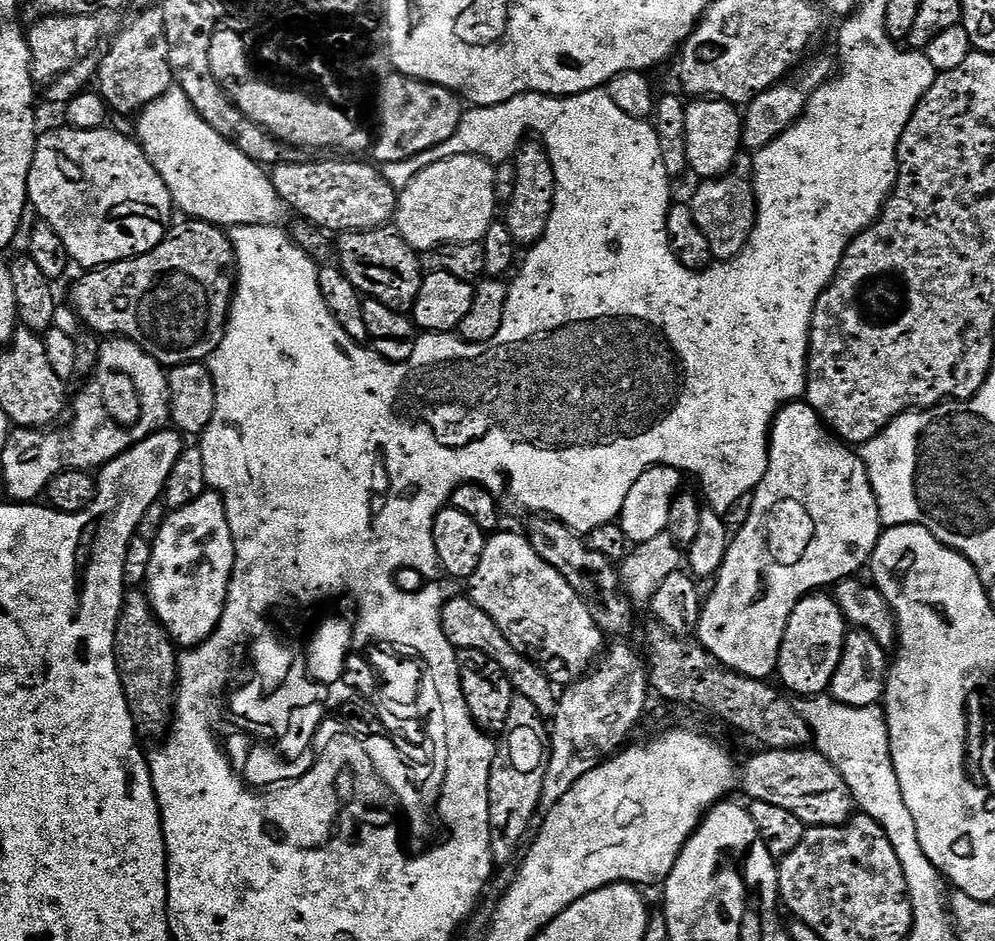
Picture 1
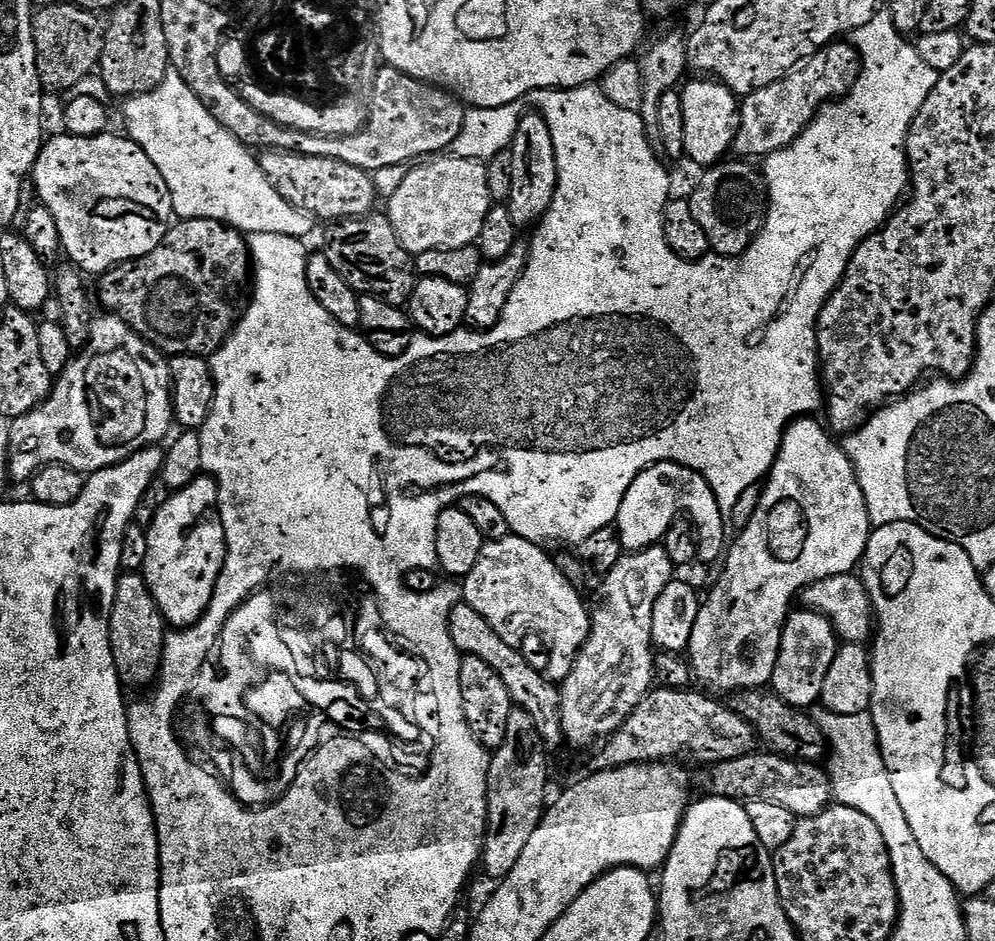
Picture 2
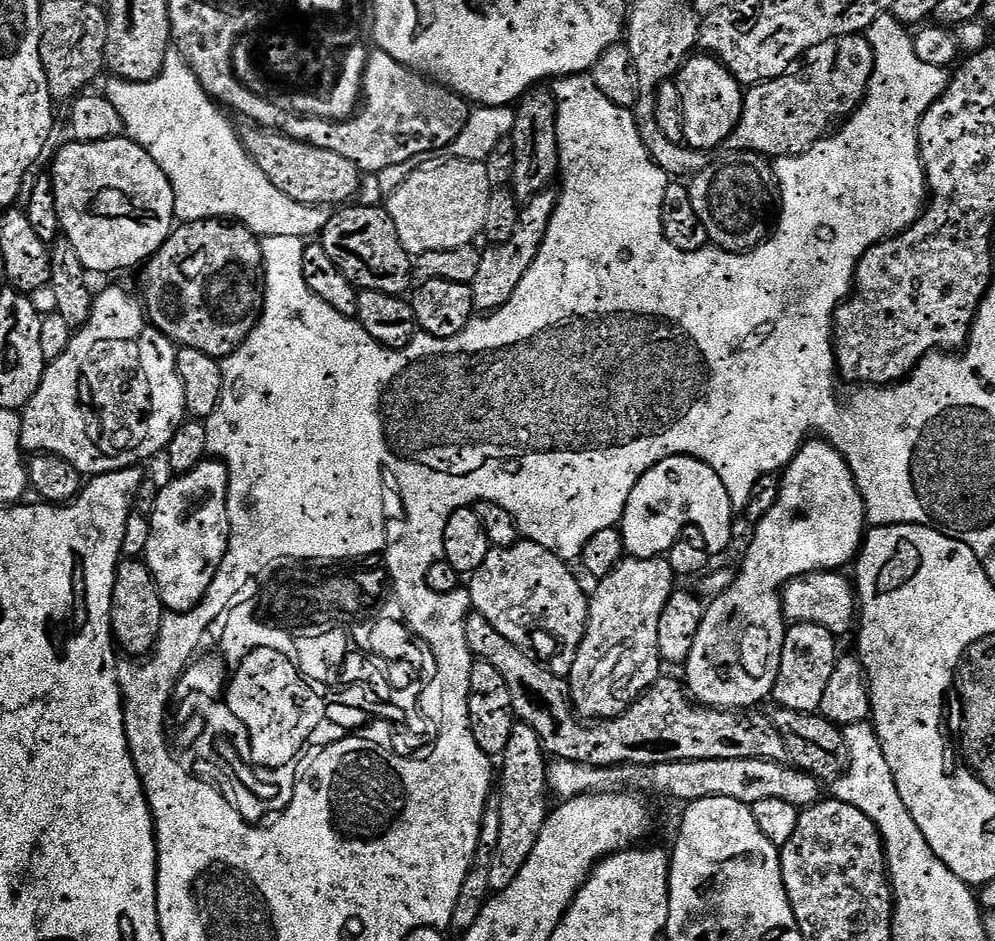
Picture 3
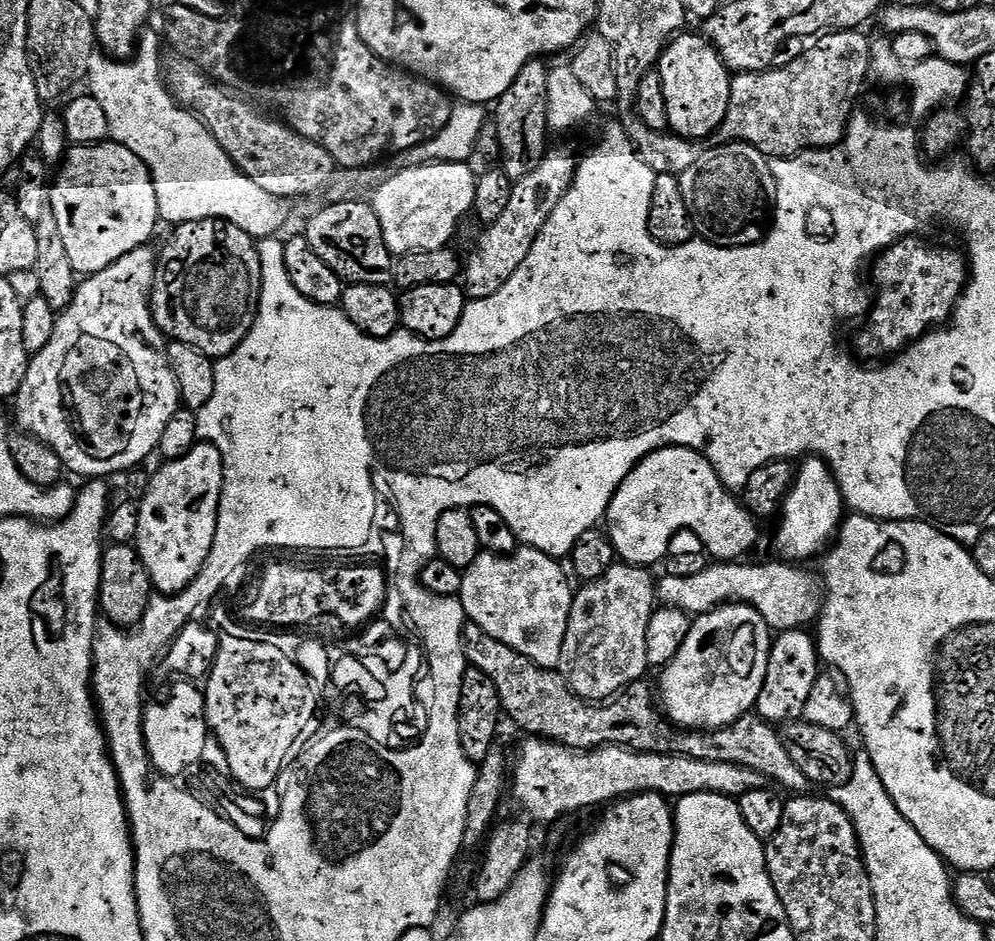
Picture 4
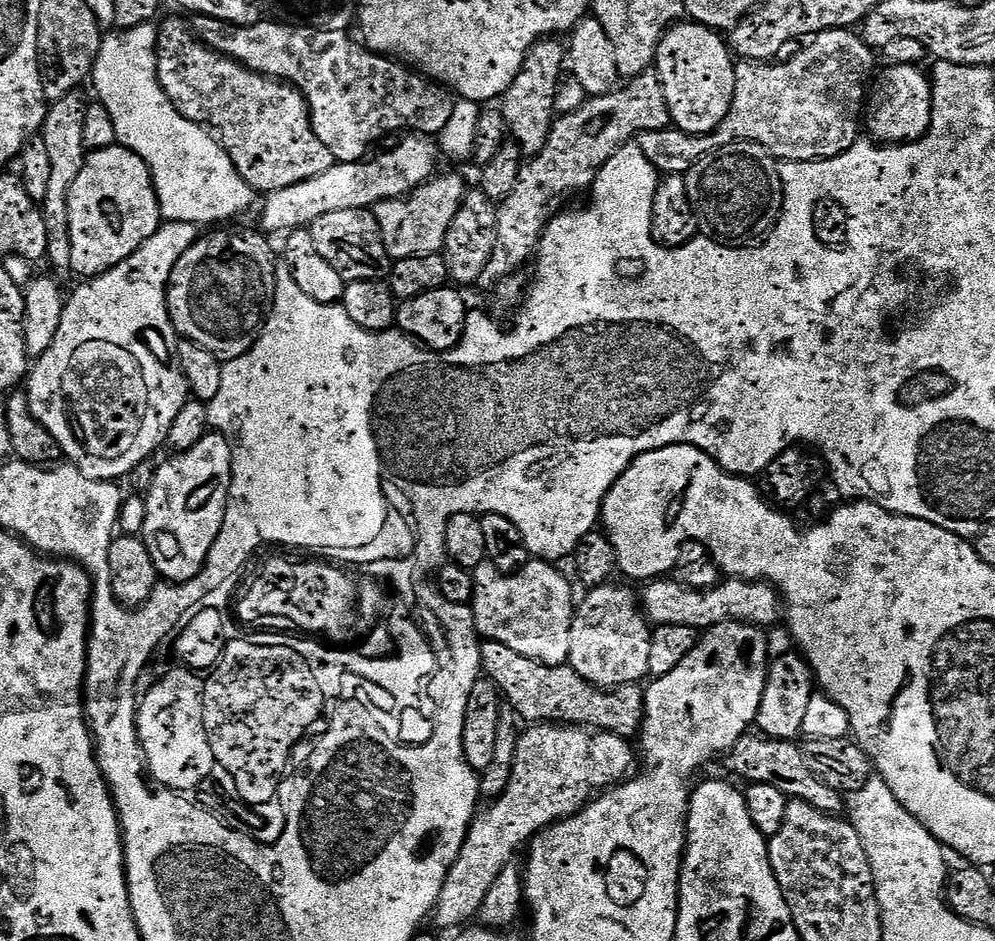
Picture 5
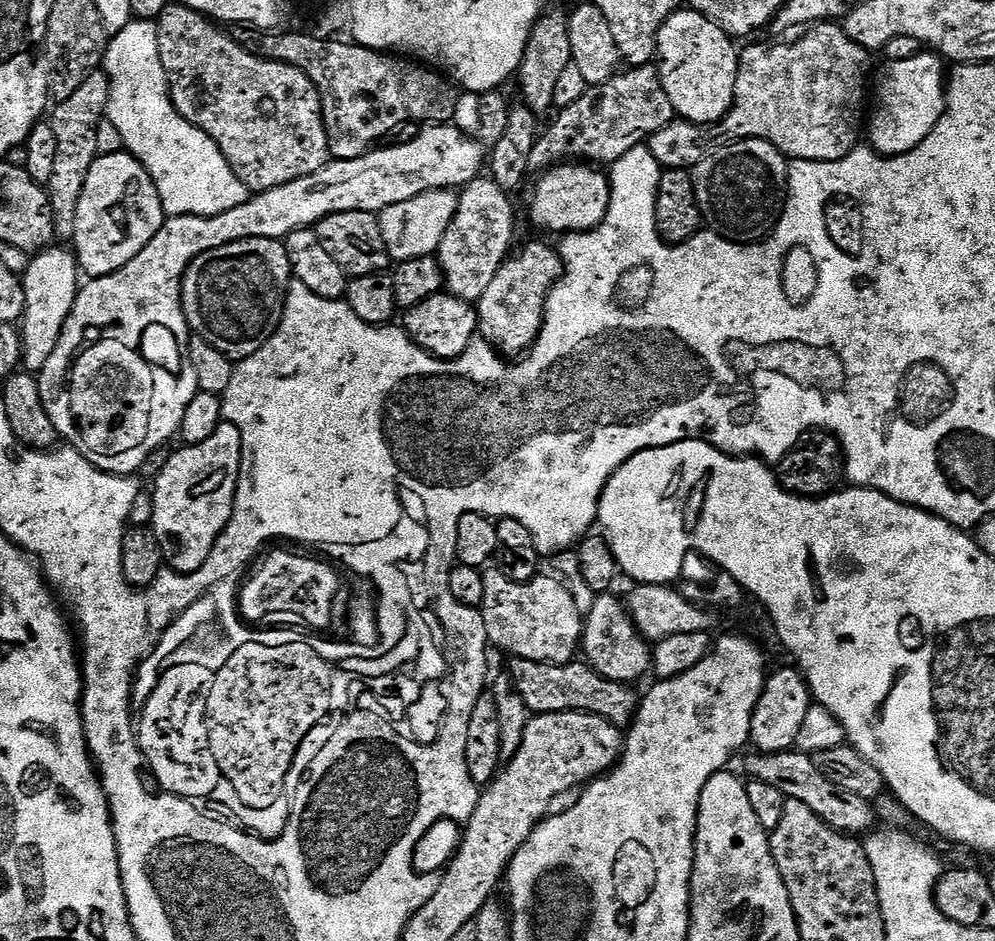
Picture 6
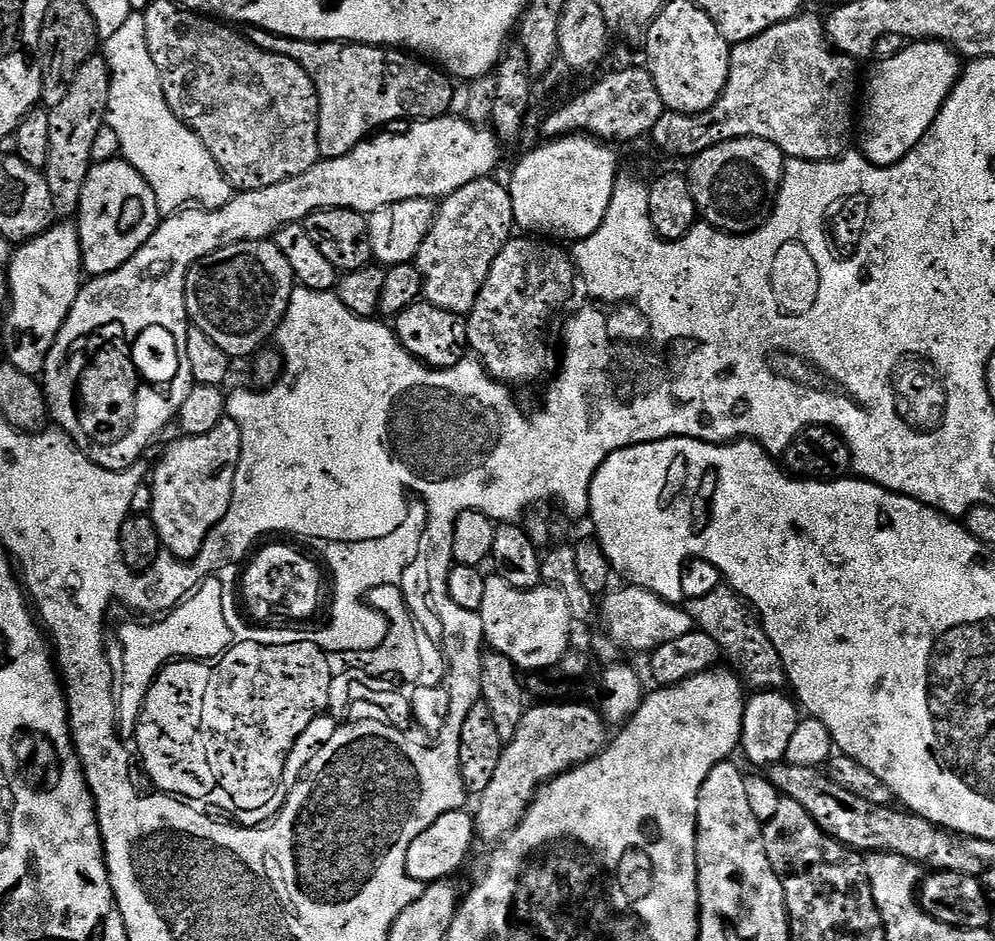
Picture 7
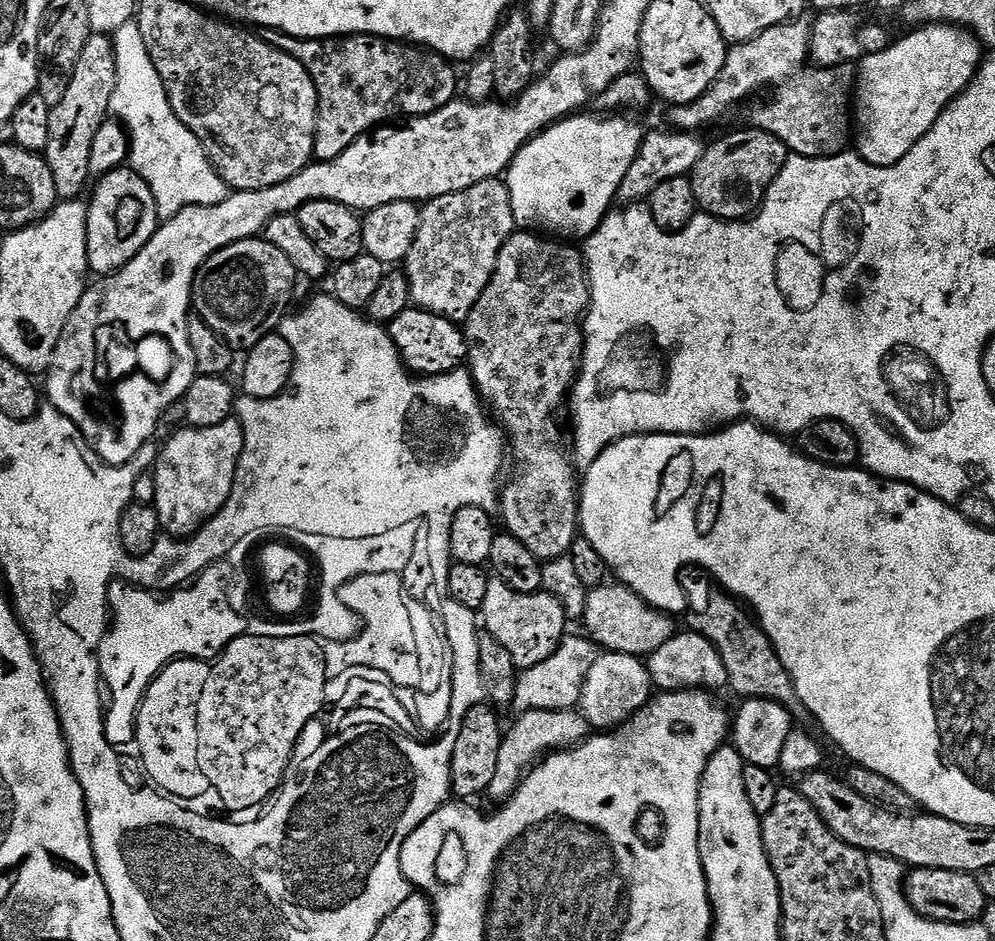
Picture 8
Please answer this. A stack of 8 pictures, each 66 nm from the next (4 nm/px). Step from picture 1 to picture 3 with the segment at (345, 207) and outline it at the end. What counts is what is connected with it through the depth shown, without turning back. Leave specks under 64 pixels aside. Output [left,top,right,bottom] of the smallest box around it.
[242,126,362,206]

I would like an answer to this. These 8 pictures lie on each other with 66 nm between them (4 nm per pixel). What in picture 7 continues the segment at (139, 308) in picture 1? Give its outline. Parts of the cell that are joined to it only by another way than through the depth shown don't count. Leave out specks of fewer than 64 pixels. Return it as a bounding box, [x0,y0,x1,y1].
[186,239,297,358]

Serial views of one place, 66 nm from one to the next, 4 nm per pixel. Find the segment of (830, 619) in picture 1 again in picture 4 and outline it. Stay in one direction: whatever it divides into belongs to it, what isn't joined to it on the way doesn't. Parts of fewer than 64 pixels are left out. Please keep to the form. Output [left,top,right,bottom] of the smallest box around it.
[754,631,822,726]

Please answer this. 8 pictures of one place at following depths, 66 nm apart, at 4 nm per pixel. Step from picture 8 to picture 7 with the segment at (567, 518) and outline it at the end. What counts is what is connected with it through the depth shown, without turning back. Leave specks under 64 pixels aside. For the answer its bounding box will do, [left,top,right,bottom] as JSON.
[466,238,578,386]

